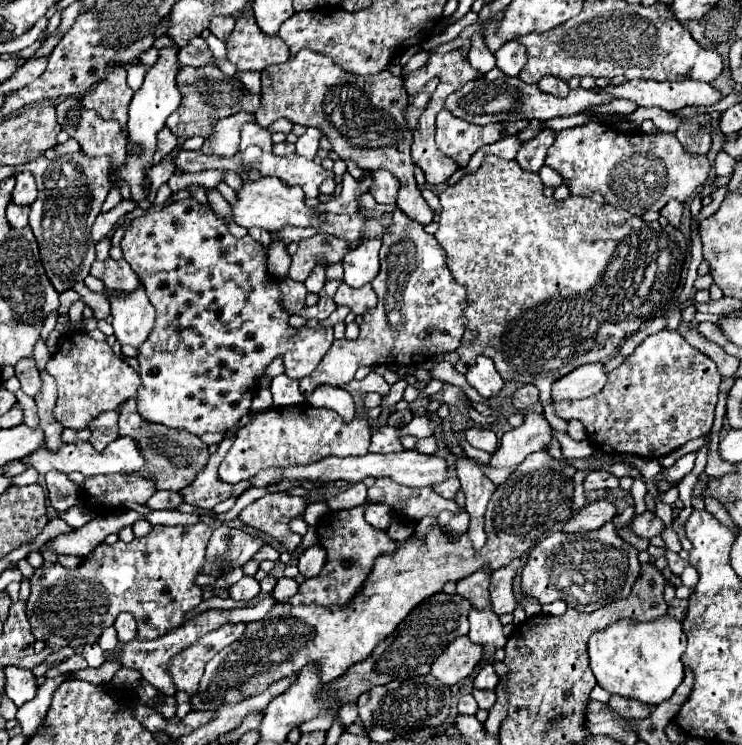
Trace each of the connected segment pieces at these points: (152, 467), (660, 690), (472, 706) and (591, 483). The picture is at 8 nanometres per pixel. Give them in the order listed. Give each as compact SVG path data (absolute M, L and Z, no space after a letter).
M129 400L127 404L123 404L123 408L119 408L119 412L121 412L119 434L139 440L139 444L143 444L143 454L147 456L147 468L143 468L143 472L135 472L135 474L147 476L147 472L151 472L157 478L159 490L177 492L177 490L185 488L187 484L191 484L195 480L195 474L207 464L209 450L207 450L207 444L199 436L195 436L183 428L173 430L163 424L145 422L137 412L135 400Z
M663 616L659 622L615 622L589 638L591 670L601 688L611 694L635 698L657 706L671 698L683 680L681 654L685 652L685 634L681 622Z
M463 694L463 696L459 698L457 710L459 710L461 714L469 714L469 716L473 716L473 714L479 710L479 708L477 708L477 702L475 702L475 698L473 698L473 694Z
M593 470L587 474L583 486L585 486L585 490L589 490L589 488L617 488L619 478L615 478L609 472L603 472L603 470Z

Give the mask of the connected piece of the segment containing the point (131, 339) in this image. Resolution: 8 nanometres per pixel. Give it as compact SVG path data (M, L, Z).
M143 288L119 298L111 298L111 316L115 336L121 346L139 348L149 338L155 324L155 308L147 300Z

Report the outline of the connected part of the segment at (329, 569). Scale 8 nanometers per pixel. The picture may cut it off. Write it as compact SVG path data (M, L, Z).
M355 506L349 510L339 510L339 512L329 512L317 522L317 534L319 534L319 544L327 550L327 562L323 570L315 576L305 580L299 586L299 592L291 598L287 598L281 604L317 604L317 606L345 606L349 604L357 592L361 592L365 580L369 578L375 560L383 554L393 554L397 550L397 544L387 536L387 532L373 528L365 518L363 518L365 508Z

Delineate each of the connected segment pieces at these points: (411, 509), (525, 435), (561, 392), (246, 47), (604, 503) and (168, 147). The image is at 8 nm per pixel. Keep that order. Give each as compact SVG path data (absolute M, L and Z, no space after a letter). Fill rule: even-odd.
M377 478L369 488L367 504L387 504L397 516L407 520L421 520L423 516L437 518L443 510L453 514L461 510L455 500L441 498L433 488L407 488L391 478Z
M527 410L523 416L523 424L503 434L499 452L493 454L489 464L495 468L517 466L525 460L525 456L537 450L547 450L549 456L563 458L561 448L555 448L555 438L551 434L549 422L545 420L545 414Z
M595 362L595 364L583 364L583 368L575 368L567 376L559 378L553 384L553 400L575 400L575 398L587 398L597 392L607 384L607 372L605 364Z
M241 14L235 20L235 28L231 32L231 38L227 42L227 58L237 64L237 70L245 72L245 70L265 70L267 66L273 64L283 64L285 60L289 60L289 48L283 40L279 40L279 36L263 36L263 32L259 30L255 18L251 14Z
M597 500L587 506L583 506L577 514L573 514L565 524L561 532L575 534L575 532L589 532L589 530L599 530L605 522L613 520L617 514L615 506L609 500Z
M163 128L163 132L159 132L159 148L155 152L155 162L163 160L167 154L171 154L175 148L179 148L177 144L177 136L169 130L169 128Z

